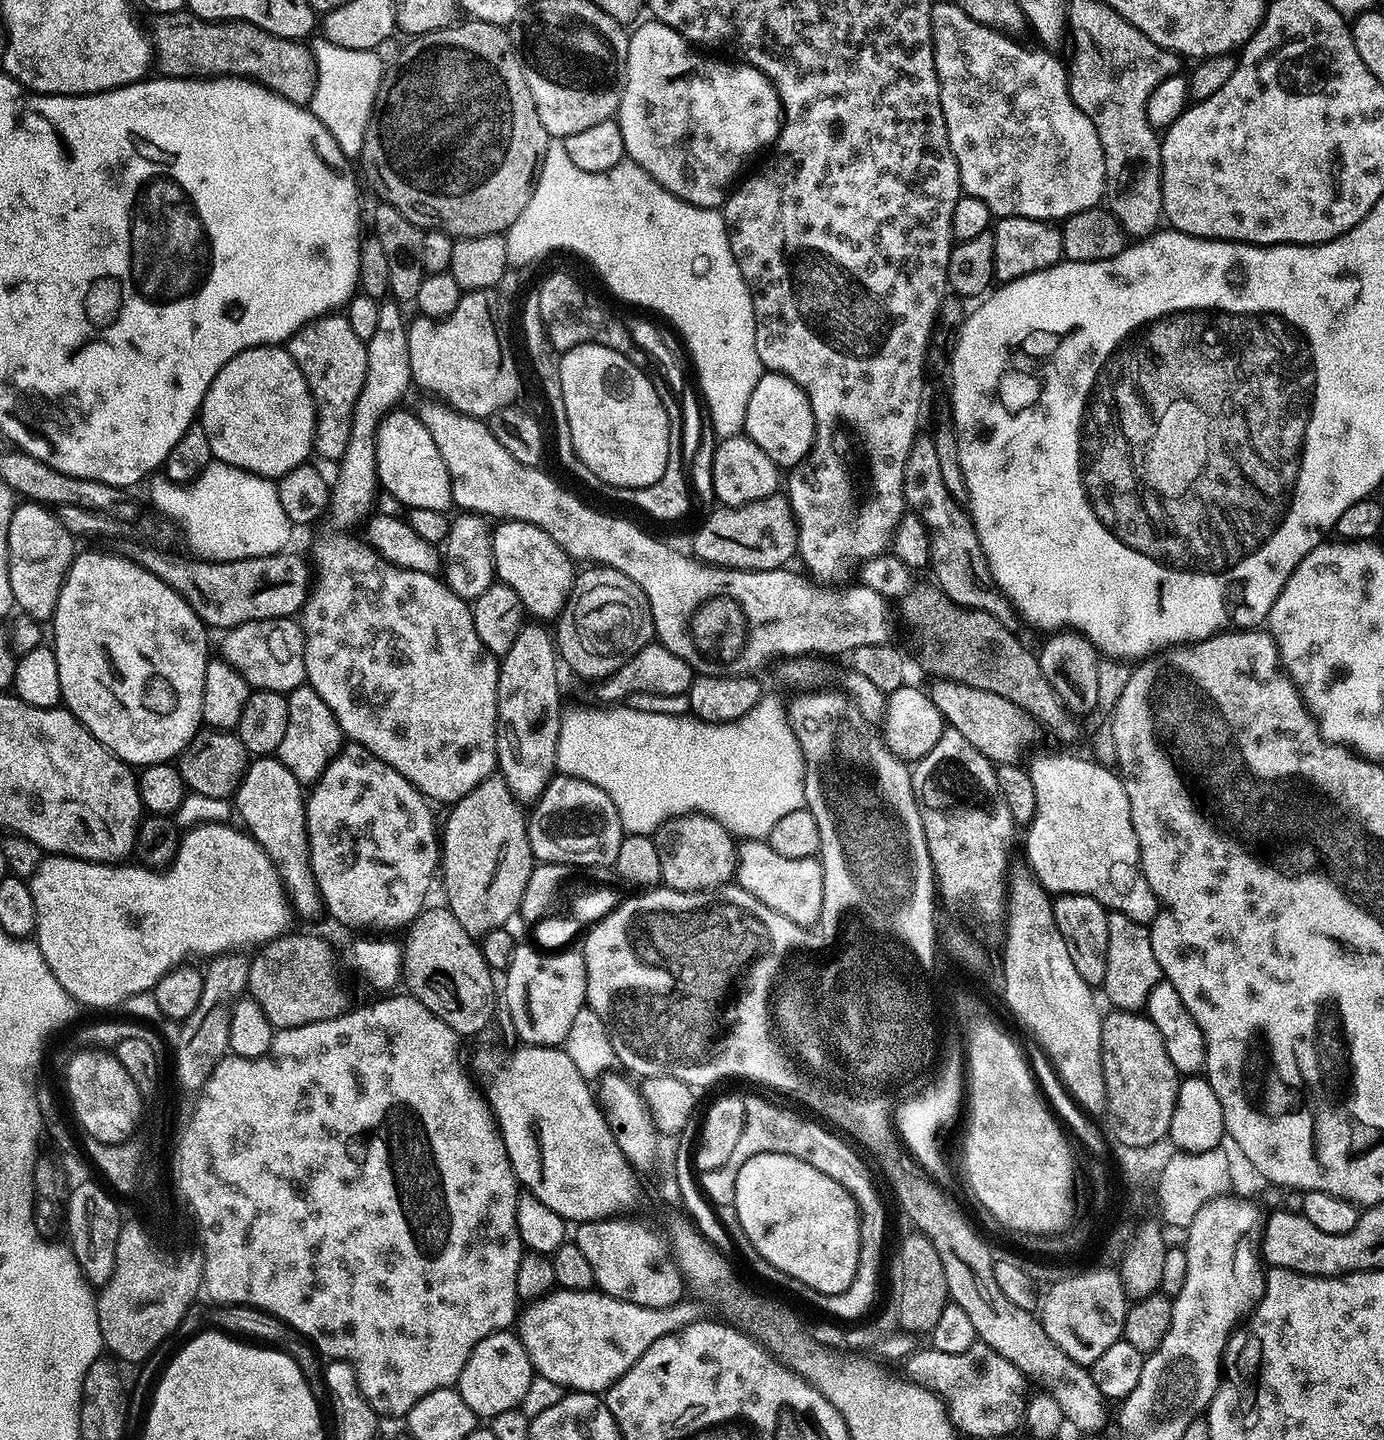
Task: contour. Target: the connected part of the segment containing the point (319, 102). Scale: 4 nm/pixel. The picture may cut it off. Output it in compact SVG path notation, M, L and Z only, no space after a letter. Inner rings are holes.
M323 36L315 37L310 47L315 58L316 84L308 103L309 109L335 138L341 155L349 158L359 157L362 142L365 140L366 126L376 103L378 86L384 76L385 63L375 49L347 50Z

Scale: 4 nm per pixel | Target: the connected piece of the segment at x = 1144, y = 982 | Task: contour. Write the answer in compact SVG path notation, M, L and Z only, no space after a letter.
M1121 912L1108 913L1108 945L1106 946L1106 978L1102 985L1105 992L1120 1010L1140 1010L1147 1005L1150 990L1160 983L1162 973L1158 958L1154 958L1154 946L1149 925L1134 922Z

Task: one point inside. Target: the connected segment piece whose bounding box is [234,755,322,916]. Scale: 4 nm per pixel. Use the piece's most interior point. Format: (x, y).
(270, 802)

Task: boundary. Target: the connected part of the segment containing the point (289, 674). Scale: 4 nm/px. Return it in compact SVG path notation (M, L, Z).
M295 619L246 622L237 628L227 629L223 636L223 659L235 666L242 678L246 678L249 689L287 694L305 683L304 629Z

